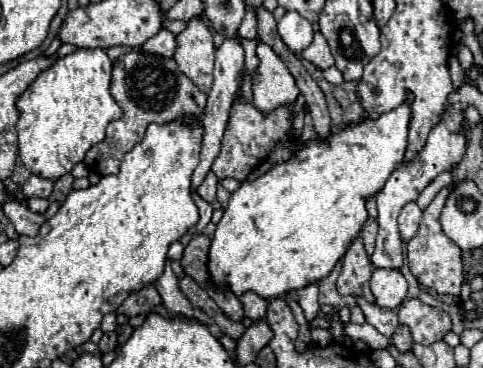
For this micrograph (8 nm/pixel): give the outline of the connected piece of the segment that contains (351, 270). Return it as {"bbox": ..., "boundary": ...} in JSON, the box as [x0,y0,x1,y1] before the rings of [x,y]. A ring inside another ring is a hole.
{"bbox":[338,235,374,303],"boundary":[[[358,235],[344,255],[342,273],[338,277],[338,293],[354,297],[360,295],[368,303],[374,303],[374,295],[370,291],[370,277],[372,277],[372,263],[364,251],[362,237]]]}

